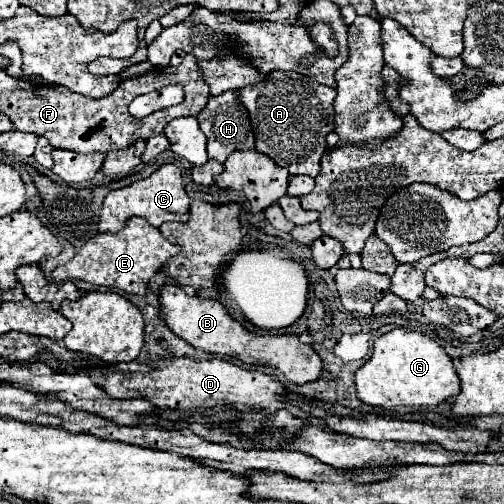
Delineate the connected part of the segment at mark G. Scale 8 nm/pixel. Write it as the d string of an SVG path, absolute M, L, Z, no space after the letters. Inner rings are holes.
M396 328L374 342L372 358L356 372L356 388L360 402L380 410L418 410L454 398L460 392L460 378L454 370L452 358L440 344L420 332Z

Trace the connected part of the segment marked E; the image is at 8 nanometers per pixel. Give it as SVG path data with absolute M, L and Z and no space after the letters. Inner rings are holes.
M130 218L126 228L118 234L96 234L90 238L82 250L64 266L58 266L52 276L54 282L62 284L66 280L84 280L94 286L118 288L128 294L144 296L150 278L162 268L162 264L180 254L180 246L168 242L160 230L152 228L144 218Z

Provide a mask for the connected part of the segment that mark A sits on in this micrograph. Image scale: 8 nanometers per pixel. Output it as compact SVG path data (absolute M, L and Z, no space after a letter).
M274 70L258 84L238 90L240 102L248 108L256 150L270 156L278 166L288 168L292 176L308 174L318 176L320 158L328 150L326 136L334 132L334 98L336 90L318 84L310 76L298 72Z

